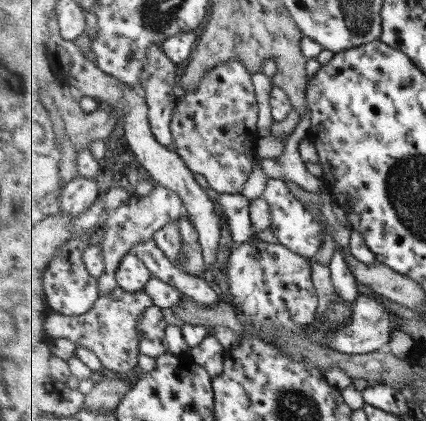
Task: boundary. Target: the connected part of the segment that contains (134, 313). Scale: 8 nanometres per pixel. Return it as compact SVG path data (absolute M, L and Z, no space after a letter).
M117 287L111 293L102 294L95 307L84 315L65 316L52 311L45 320L45 333L51 339L66 338L81 347L90 348L107 370L125 379L125 375L133 375L135 367L138 367L141 341L138 327L149 308L152 308L152 303L145 293L127 292Z

